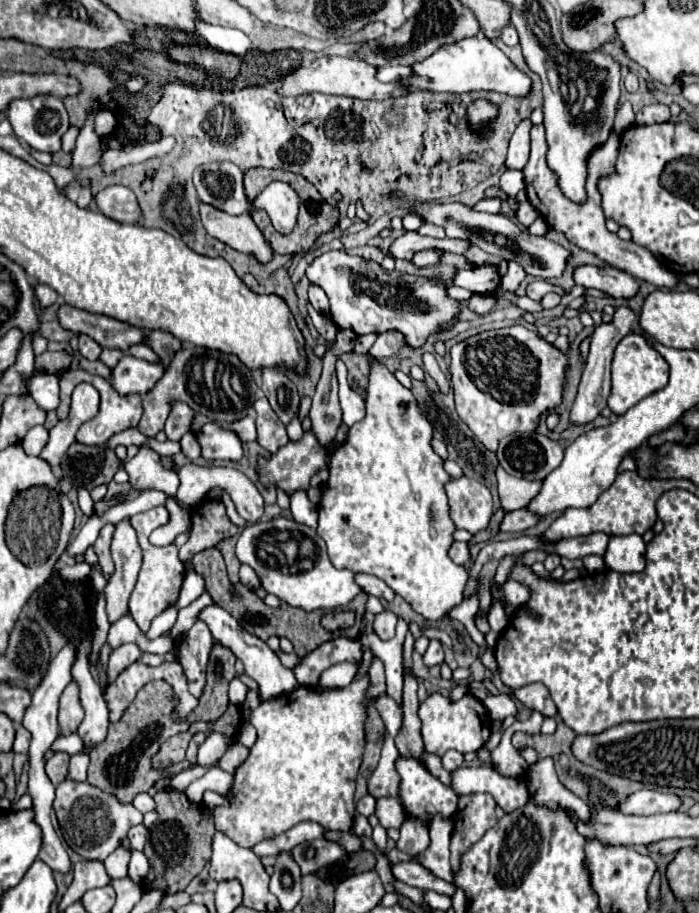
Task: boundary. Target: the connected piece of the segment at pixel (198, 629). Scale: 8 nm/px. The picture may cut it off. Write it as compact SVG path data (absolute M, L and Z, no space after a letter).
M197 620L189 634L179 640L179 664L185 670L189 680L189 692L199 698L206 684L206 668L211 648L214 645L213 636L201 620Z

